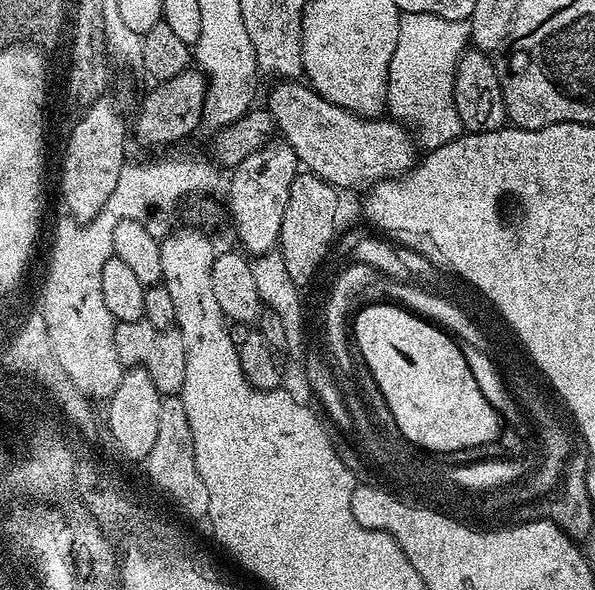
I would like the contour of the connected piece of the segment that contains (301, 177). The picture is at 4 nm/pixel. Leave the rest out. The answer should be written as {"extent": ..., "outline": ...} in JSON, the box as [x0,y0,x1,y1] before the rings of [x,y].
{"extent":[278,171,338,287],"outline":[[[309,171],[299,172],[290,185],[278,250],[290,278],[299,287],[305,287],[315,277],[332,247],[332,231],[338,227],[338,195],[337,188]]]}

